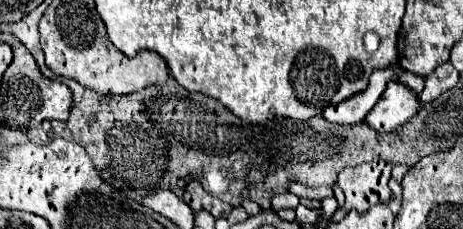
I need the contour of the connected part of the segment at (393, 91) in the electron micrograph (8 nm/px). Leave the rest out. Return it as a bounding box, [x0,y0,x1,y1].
[364,82,420,134]

